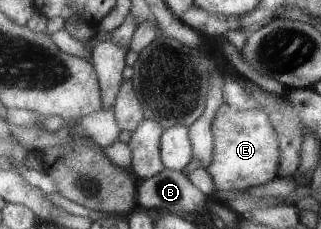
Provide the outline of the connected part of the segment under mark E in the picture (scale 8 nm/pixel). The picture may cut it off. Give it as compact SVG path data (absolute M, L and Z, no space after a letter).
M222 103L212 119L212 164L206 170L215 184L216 191L241 189L242 191L279 177L279 146L267 114L259 107L239 110Z

